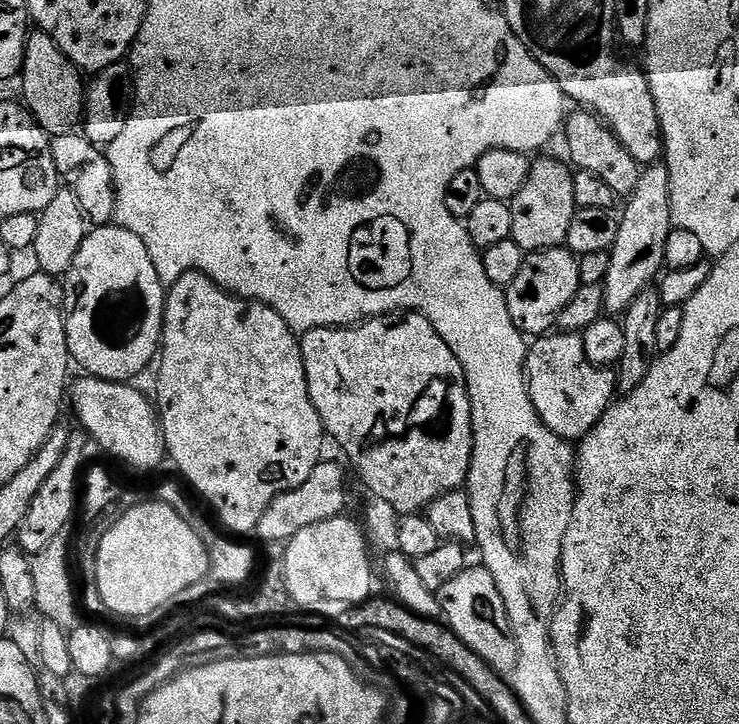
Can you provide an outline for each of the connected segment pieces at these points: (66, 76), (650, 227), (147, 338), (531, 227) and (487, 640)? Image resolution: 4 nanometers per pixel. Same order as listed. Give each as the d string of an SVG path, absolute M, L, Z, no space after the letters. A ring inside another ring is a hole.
M39 30L29 35L24 47L24 66L18 77L20 88L24 91L22 103L36 119L36 124L49 137L70 135L81 127L84 118L84 98L86 80L79 68L75 68L58 50L54 38Z
M657 162L647 165L638 178L638 190L627 197L624 216L619 217L618 242L610 253L610 274L604 279L604 310L608 314L622 314L638 298L649 291L664 268L666 241L673 230L672 205L674 185L670 182L668 165Z
M119 226L93 227L85 236L82 246L78 246L78 254L70 266L67 276L62 280L64 286L64 329L66 330L66 342L68 343L69 357L87 375L96 376L99 380L114 380L117 382L135 381L139 372L144 372L148 367L153 367L158 353L162 347L164 338L164 297L166 286L158 278L158 270L154 270L154 262L150 262L150 250L146 250L146 242L138 238L138 234L130 234L130 230Z
M532 160L530 178L526 186L510 203L514 214L512 240L522 246L526 254L541 252L547 248L558 248L567 245L570 234L570 222L578 210L574 198L574 172L567 163L559 164L556 160Z
M466 566L458 574L458 578L450 578L446 586L436 593L440 603L443 623L451 628L474 652L489 664L503 678L511 677L518 666L518 642L510 626L510 618L506 614L506 606L502 594L498 594L498 582L494 582L494 574L490 574L483 566Z

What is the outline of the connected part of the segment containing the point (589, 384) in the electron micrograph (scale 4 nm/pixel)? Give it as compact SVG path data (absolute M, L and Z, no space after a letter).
M563 330L555 334L545 334L531 341L526 375L530 402L534 402L534 410L538 410L538 418L542 418L542 422L550 431L569 442L583 440L585 434L600 421L602 414L606 414L606 410L612 407L618 396L615 371L590 363L586 358L583 335Z

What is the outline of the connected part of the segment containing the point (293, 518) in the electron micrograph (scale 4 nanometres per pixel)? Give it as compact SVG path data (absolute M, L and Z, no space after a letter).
M329 458L321 459L318 466L314 466L314 474L302 482L294 490L286 494L278 494L274 502L266 506L262 518L258 518L255 535L264 539L265 545L284 544L292 540L294 534L306 530L306 526L314 526L314 522L326 522L335 516L345 515L348 504L348 476L344 473L343 463L335 464Z

